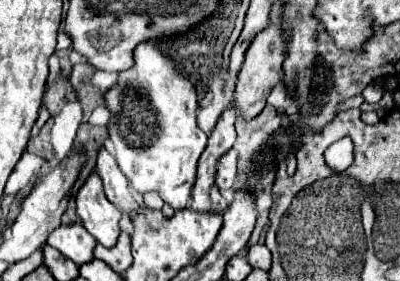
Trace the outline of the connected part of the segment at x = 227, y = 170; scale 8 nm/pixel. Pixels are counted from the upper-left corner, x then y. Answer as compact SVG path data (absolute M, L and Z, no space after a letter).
M231 148L227 154L221 156L221 162L217 164L217 178L215 184L225 190L231 188L235 182L235 174L237 174L237 150Z

